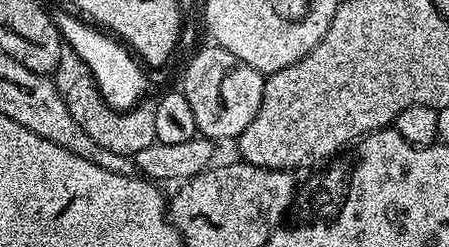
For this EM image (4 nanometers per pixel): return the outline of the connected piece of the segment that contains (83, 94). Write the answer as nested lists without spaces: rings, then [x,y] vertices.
[[[91,75],[79,79],[64,95],[68,114],[72,114],[72,118],[76,118],[78,125],[87,132],[88,138],[92,138],[92,142],[100,142],[104,150],[112,150],[115,154],[133,158],[136,154],[140,154],[140,150],[145,150],[147,146],[154,144],[156,110],[153,103],[139,102],[126,111],[113,109],[104,100],[104,96]]]

